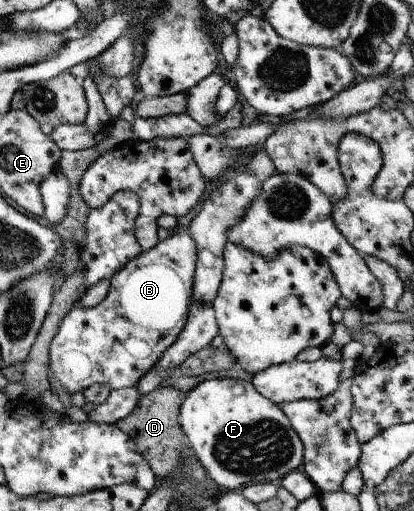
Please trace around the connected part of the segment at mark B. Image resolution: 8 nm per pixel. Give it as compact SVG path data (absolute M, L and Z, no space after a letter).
M181 230L159 242L150 251L143 251L136 259L126 264L110 280L106 300L97 306L77 304L71 308L61 324L48 351L48 368L51 374L73 395L86 391L91 384L107 384L111 389L132 388L143 376L154 369L155 364L178 341L185 330L194 297L194 275L197 271L198 242L191 230Z

